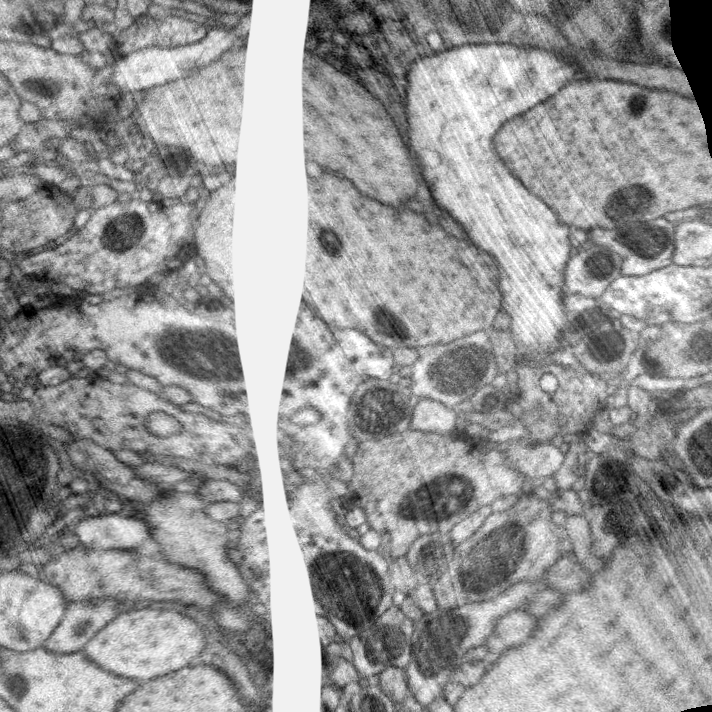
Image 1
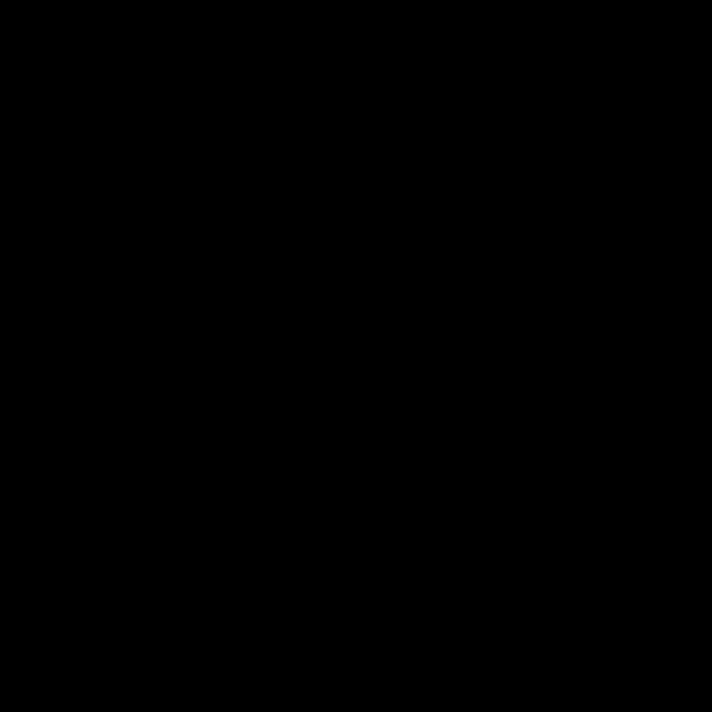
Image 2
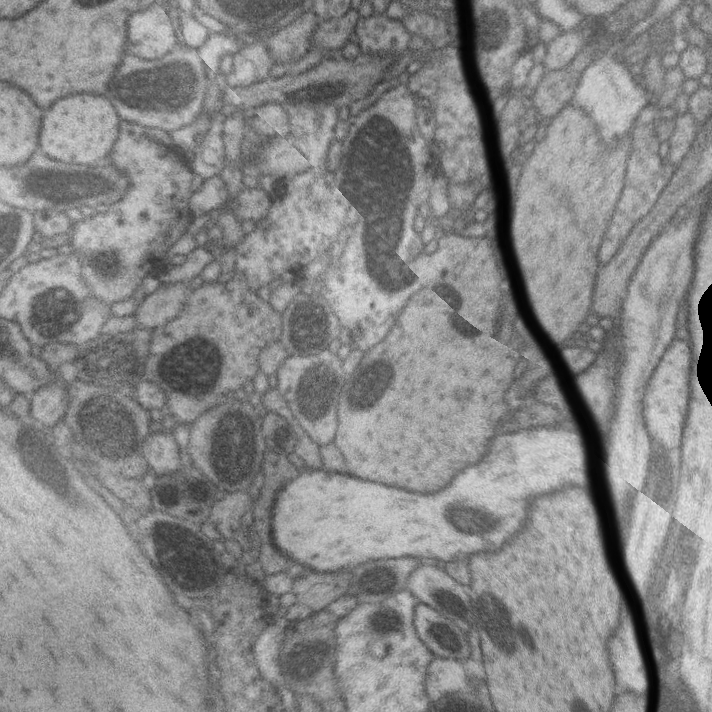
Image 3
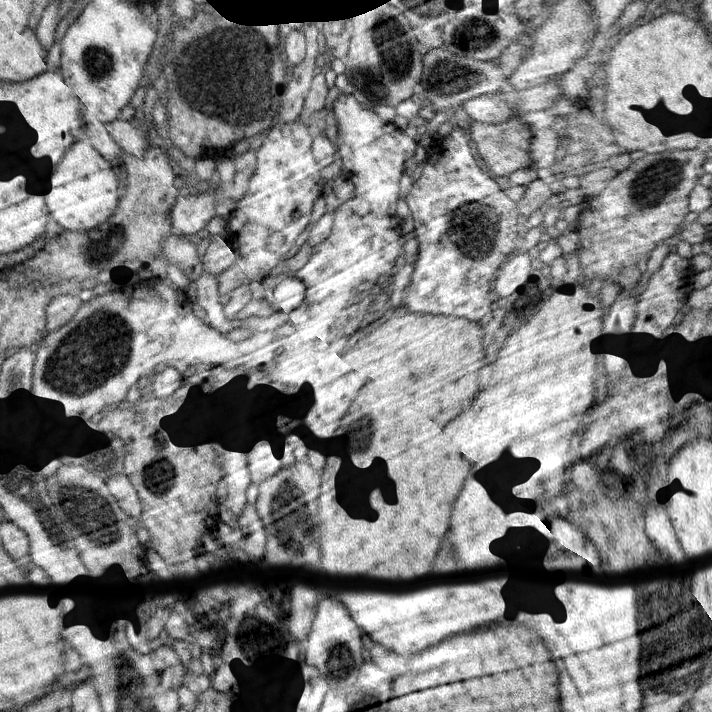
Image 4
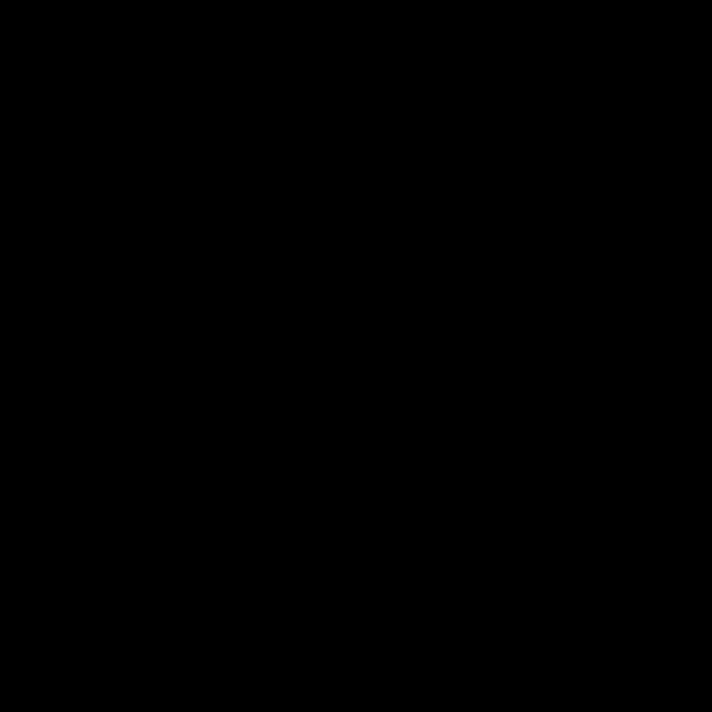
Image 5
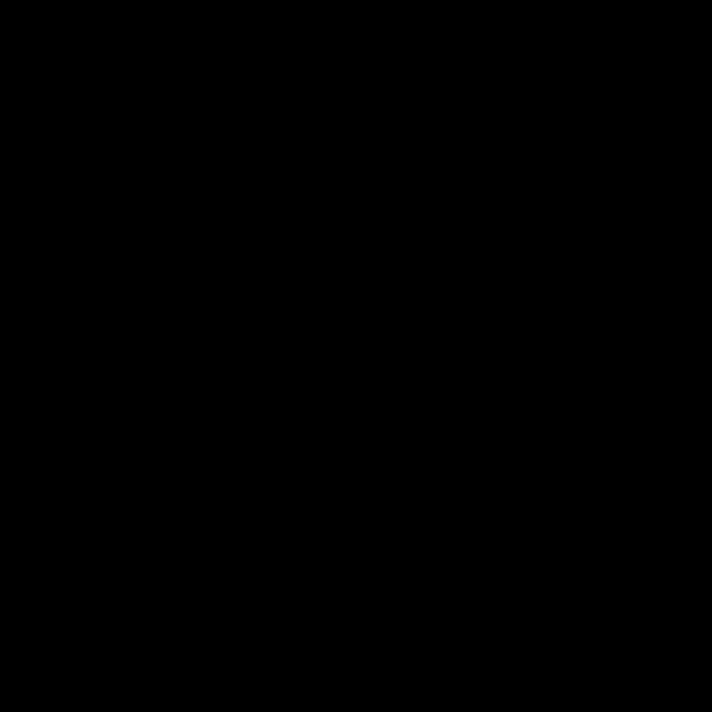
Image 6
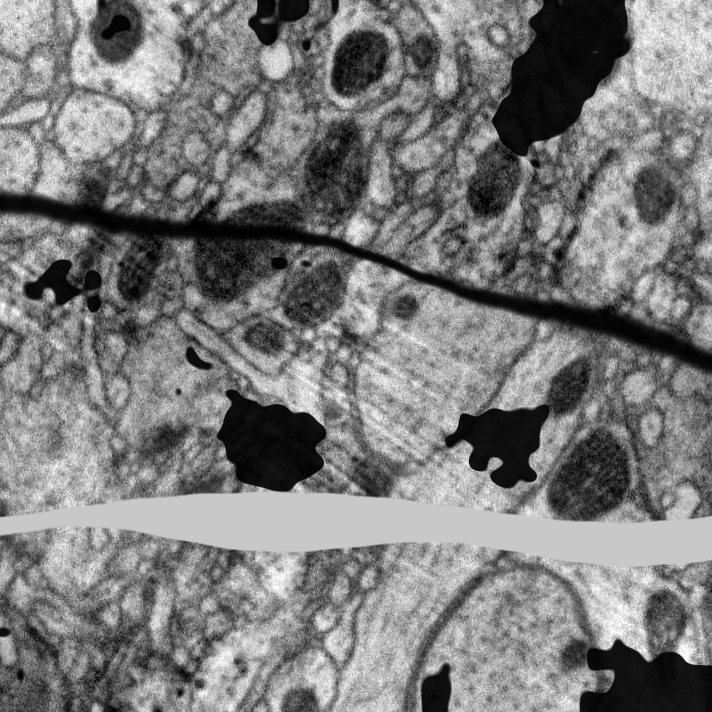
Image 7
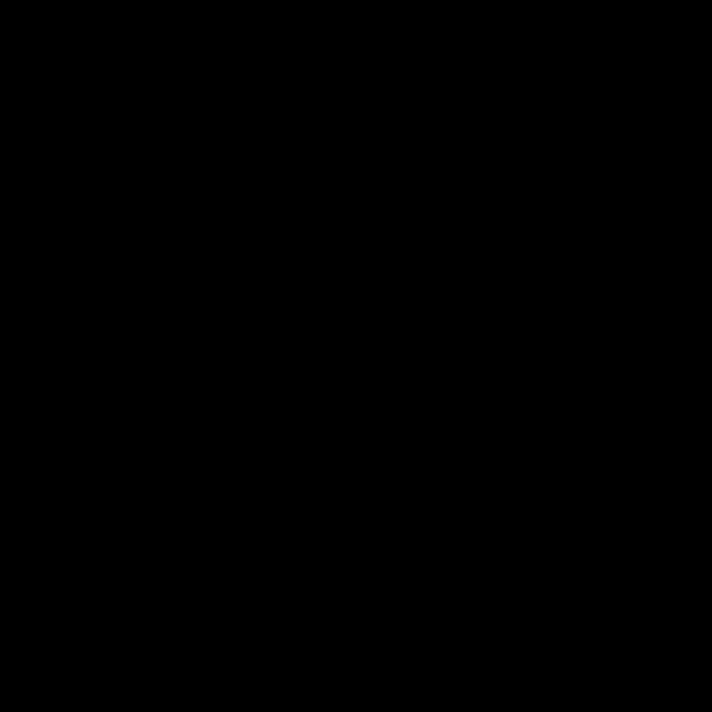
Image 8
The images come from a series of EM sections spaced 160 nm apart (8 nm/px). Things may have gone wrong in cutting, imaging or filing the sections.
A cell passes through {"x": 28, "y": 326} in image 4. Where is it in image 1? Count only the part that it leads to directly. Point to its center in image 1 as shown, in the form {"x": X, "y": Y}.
{"x": 86, "y": 574}

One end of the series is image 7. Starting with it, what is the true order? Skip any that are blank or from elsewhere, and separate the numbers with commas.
7, 4, 1, 3

